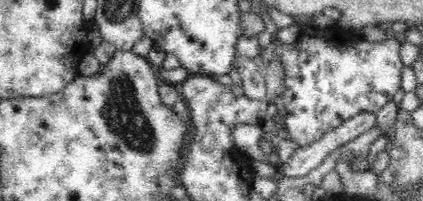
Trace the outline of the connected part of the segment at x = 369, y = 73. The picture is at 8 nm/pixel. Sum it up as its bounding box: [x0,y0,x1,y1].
[271,24,404,147]

